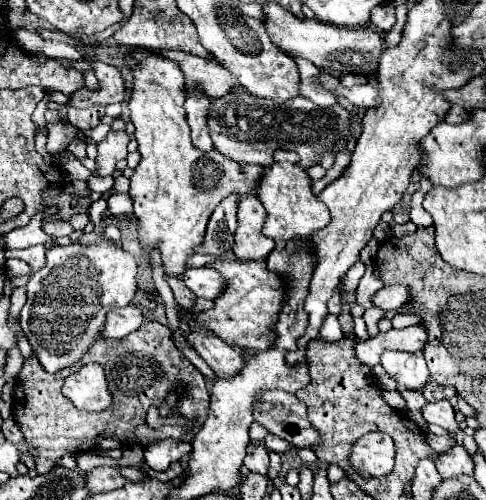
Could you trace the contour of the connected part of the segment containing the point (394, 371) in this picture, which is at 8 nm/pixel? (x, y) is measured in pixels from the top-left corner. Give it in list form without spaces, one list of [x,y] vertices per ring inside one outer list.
[[[384,352],[382,366],[406,390],[422,390],[424,384],[428,382],[428,376],[430,376],[422,354]]]

